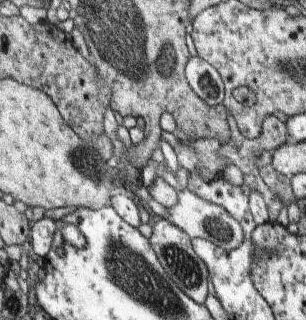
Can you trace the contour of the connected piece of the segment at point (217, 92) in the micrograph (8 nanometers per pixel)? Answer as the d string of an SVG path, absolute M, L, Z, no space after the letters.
M194 55L186 62L186 81L192 91L208 105L217 106L225 100L225 85L218 70L205 59Z

